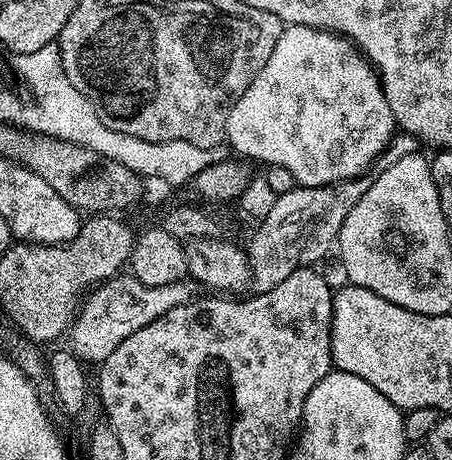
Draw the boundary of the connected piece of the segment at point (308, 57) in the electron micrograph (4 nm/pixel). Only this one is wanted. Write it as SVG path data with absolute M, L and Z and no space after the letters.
M286 25L282 29L279 44L275 44L275 52L271 52L271 60L263 64L263 68L251 80L247 92L239 96L235 108L231 108L231 116L227 116L227 128L225 136L228 145L234 155L246 160L252 160L260 164L265 162L266 167L282 166L291 172L296 185L298 186L330 186L336 182L345 182L348 178L360 178L366 173L368 166L372 167L377 161L377 157L389 149L389 142L392 141L395 133L395 123L391 104L387 104L387 96L381 87L381 79L378 78L376 70L369 62L369 59L342 34L332 34L330 30L320 30L314 26L290 26Z

